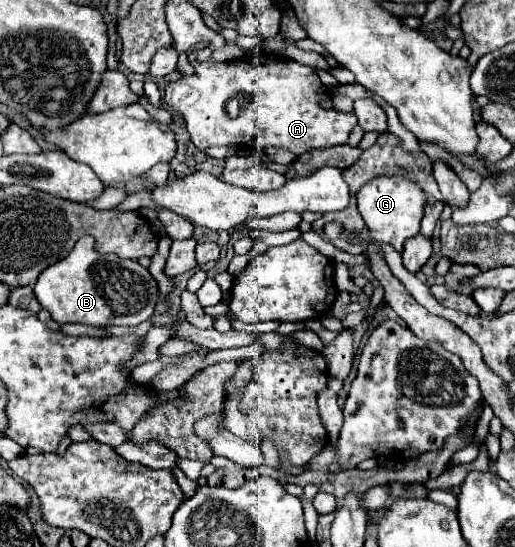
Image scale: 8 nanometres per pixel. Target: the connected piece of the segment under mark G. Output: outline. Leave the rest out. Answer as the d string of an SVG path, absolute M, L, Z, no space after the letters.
M378 176L360 188L356 198L358 198L358 210L370 230L372 240L380 244L390 244L396 252L402 252L404 242L410 236L418 234L420 220L424 216L426 192L412 180L400 176Z

